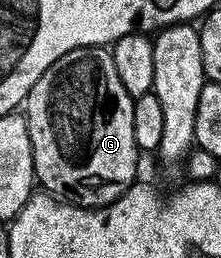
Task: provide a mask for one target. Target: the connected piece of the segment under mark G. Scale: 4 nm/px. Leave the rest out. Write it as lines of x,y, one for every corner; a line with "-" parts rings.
96,46
94,48
69,50
69,54
57,58
57,62
53,62
53,66
49,66
49,70
45,70
45,74
41,74
41,78
37,78
37,82
29,90
25,101
29,142
33,146
35,178
41,185
42,191
56,198
62,198
70,203
77,204
81,208
103,208
106,204
112,204
114,200
124,196
131,189
131,185
136,183
138,176
135,175
139,172
139,159
141,159
139,147
133,138
134,105
134,99
125,90
125,86
121,86
121,78
117,78
117,66
113,66
113,58
106,47

